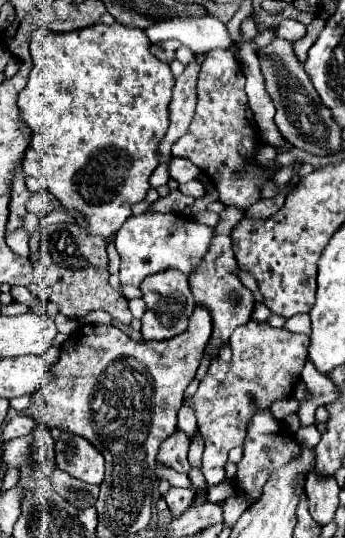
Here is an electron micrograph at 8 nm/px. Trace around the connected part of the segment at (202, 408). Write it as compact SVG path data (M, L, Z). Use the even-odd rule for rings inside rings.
M248 322L234 330L230 336L230 348L232 360L224 362L222 358L214 358L196 394L184 396L184 404L194 410L198 430L204 438L202 474L208 486L220 484L226 478L224 464L228 460L228 450L244 444L250 418L258 410L270 408L272 402L292 396L306 364L308 336L292 334L284 328L270 328L266 322ZM250 404L256 408L250 408Z

